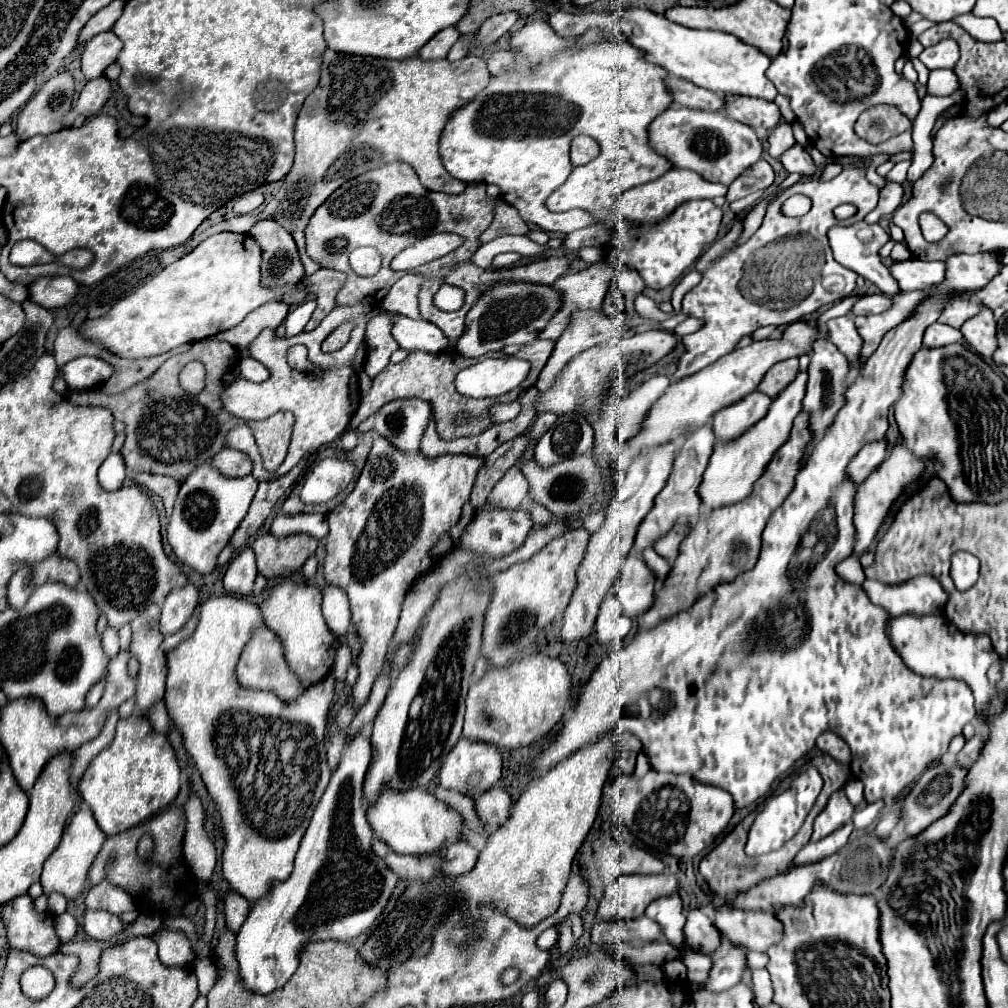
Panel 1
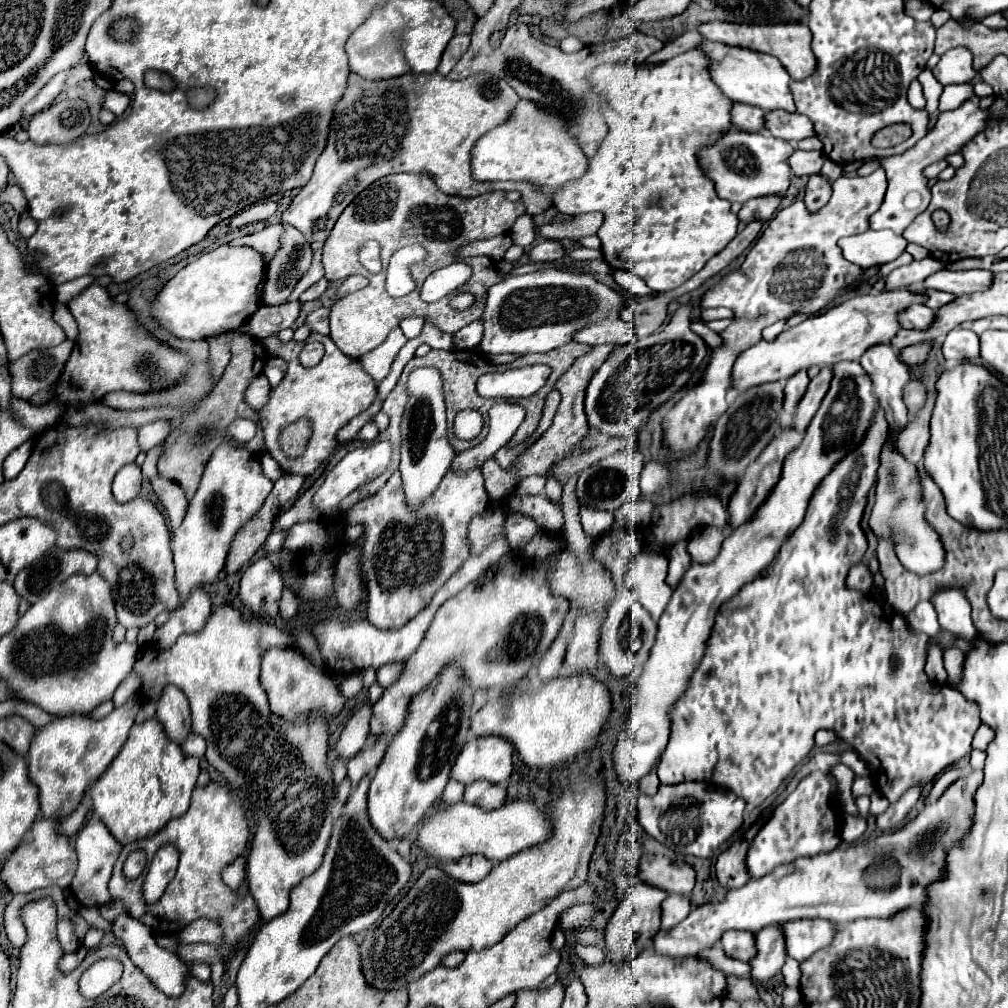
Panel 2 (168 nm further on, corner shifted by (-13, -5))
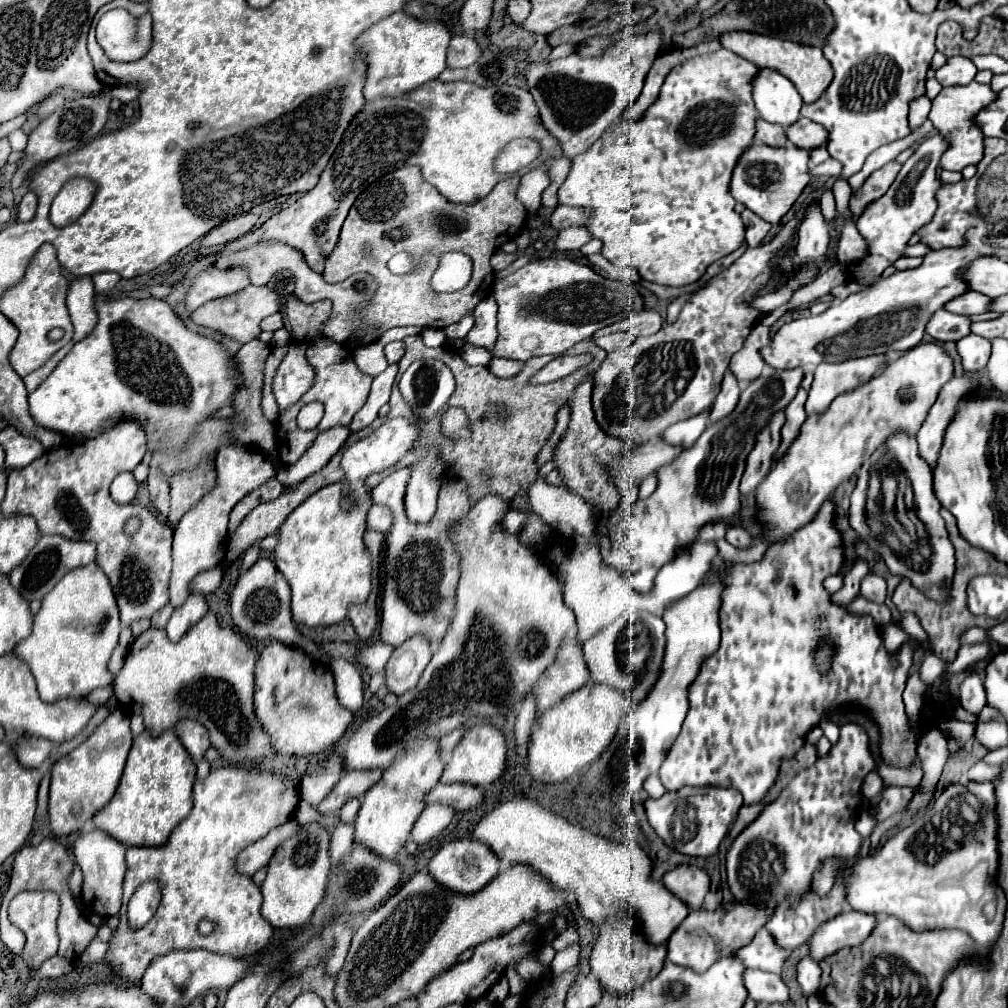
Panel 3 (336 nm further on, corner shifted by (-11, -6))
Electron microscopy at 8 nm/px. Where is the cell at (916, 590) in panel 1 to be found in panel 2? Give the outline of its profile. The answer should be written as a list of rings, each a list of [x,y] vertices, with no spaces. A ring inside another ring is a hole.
[[[954,589],[940,591],[938,595],[934,595],[932,603],[936,607],[940,627],[944,631],[950,631],[956,637],[962,637],[970,643],[984,639],[972,623],[971,607],[965,595],[962,595],[962,591],[954,591]]]

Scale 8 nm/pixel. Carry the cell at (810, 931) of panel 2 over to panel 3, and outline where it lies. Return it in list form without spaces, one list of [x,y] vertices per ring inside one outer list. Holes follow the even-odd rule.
[[[844,910],[840,912],[840,916],[834,916],[832,920],[816,928],[816,932],[810,936],[810,956],[814,960],[824,960],[826,956],[832,956],[846,946],[856,946],[872,932],[874,924],[876,918],[870,914]]]

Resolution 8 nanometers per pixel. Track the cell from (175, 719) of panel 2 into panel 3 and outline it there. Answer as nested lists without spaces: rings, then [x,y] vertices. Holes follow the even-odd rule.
[[[186,718],[186,720],[176,722],[174,730],[176,730],[180,742],[184,744],[184,748],[192,754],[192,758],[194,760],[202,760],[204,752],[210,748],[208,730],[200,722],[196,722],[192,718]]]

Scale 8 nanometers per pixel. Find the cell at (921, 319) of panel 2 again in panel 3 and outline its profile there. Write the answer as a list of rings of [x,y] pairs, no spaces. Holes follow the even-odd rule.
[[[936,310],[932,314],[932,320],[928,320],[926,334],[932,336],[938,342],[946,340],[960,340],[966,334],[970,334],[970,318],[968,316],[958,316],[946,310]]]

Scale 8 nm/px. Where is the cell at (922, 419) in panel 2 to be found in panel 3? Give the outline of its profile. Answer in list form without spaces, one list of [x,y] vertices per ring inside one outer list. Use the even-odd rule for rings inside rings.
[[[952,378],[948,384],[942,386],[936,402],[932,404],[932,408],[918,432],[918,452],[930,466],[936,464],[938,450],[942,448],[944,430],[950,424],[958,402],[962,400],[962,396],[972,394],[974,388],[976,388],[976,384],[966,378]]]

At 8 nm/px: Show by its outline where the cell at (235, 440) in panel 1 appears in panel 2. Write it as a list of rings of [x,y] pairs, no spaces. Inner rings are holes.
[[[312,333],[306,343],[310,341],[320,341],[326,349],[322,361],[316,365],[316,367],[302,367],[300,361],[298,361],[298,353],[302,351],[304,343],[286,343],[282,345],[278,341],[278,337],[268,337],[264,339],[264,347],[268,349],[270,355],[278,355],[282,359],[288,361],[288,371],[286,371],[286,377],[284,381],[272,389],[270,393],[270,401],[264,409],[258,411],[260,415],[260,421],[262,421],[262,427],[266,431],[266,449],[268,453],[280,463],[280,467],[286,471],[286,473],[296,473],[296,475],[312,475],[314,469],[328,457],[334,453],[338,441],[336,439],[336,433],[340,427],[344,427],[352,417],[360,415],[362,411],[366,411],[372,401],[376,399],[376,381],[366,375],[366,371],[362,371],[360,363],[348,355],[344,355],[330,337],[326,335],[318,335],[318,333]],[[298,419],[308,419],[312,423],[312,435],[306,443],[306,449],[300,457],[296,459],[288,459],[282,449],[280,449],[280,443],[278,443],[278,435],[282,433],[282,429],[286,429],[290,423],[298,421]]]

